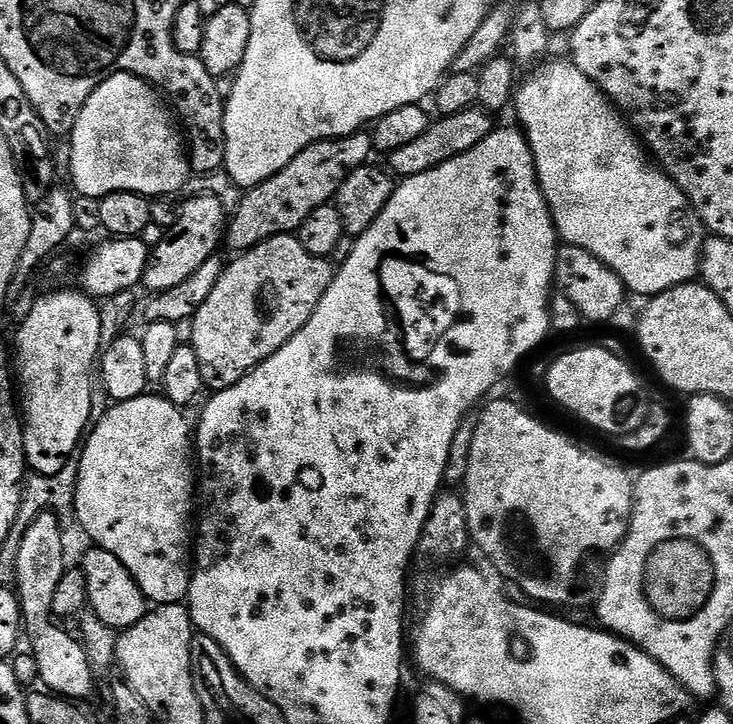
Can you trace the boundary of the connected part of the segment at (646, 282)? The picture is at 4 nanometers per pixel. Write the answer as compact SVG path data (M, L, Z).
M549 59L547 62L541 63L533 72L536 73L525 84L524 81L522 84L524 113L521 114L518 124L524 135L528 137L528 145L532 148L536 163L536 177L540 180L540 189L548 203L557 237L565 245L573 244L582 250L590 250L590 254L594 254L594 258L606 262L606 266L610 266L610 270L614 270L614 274L618 274L618 278L622 278L624 287L629 293L637 292L638 295L644 296L643 298L651 298L679 284L695 281L700 270L700 255L704 249L706 229L700 220L700 215L688 203L684 191L672 181L671 176L663 168L653 163L639 135L630 127L620 109L605 96L599 86L590 82L590 78L586 78L586 74L582 74L582 70L578 70L578 66L573 64L571 59Z

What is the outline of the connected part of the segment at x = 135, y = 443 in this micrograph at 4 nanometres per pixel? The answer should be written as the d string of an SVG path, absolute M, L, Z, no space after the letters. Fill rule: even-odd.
M145 394L143 396L139 396L138 398L134 398L133 400L121 400L119 402L113 403L111 405L112 409L109 410L108 413L105 414L104 417L101 418L100 421L97 419L95 421L94 427L87 433L86 439L82 444L82 451L79 453L80 456L80 473L76 476L76 484L80 487L80 493L76 496L76 516L75 519L81 524L82 527L85 528L85 531L92 539L93 545L97 548L104 548L110 554L114 554L114 558L118 558L122 562L122 566L126 566L126 570L130 570L130 574L134 578L134 582L138 582L138 586L142 590L142 594L145 598L150 601L153 605L159 606L161 604L178 604L181 603L188 595L188 587L190 586L190 582L192 581L192 572L190 571L190 532L188 536L188 523L193 523L194 520L194 508L192 512L192 464L194 468L194 436L193 433L186 426L186 418L184 417L184 412L181 409L175 408L173 404L164 399L163 395L156 394L156 396L152 396L153 394Z

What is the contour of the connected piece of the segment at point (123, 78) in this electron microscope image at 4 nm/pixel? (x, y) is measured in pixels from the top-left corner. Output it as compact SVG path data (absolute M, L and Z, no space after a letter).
M119 72L99 84L94 94L90 94L86 106L82 106L70 133L71 140L73 184L71 187L77 193L80 191L82 195L89 196L93 202L115 192L137 192L139 196L149 198L174 194L176 196L182 192L184 184L190 177L185 137L169 105L162 99L161 93L141 76Z

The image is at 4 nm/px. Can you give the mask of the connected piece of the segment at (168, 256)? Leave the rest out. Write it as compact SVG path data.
M202 195L200 197L190 197L183 201L184 205L180 208L180 213L176 216L176 221L172 224L172 229L157 242L156 248L151 253L150 262L144 271L143 287L148 287L147 291L152 294L159 294L170 290L174 286L186 282L186 278L190 278L190 274L194 274L194 270L198 270L198 266L202 266L202 262L206 262L210 257L217 255L216 247L222 244L226 236L226 209L218 197L211 195Z

